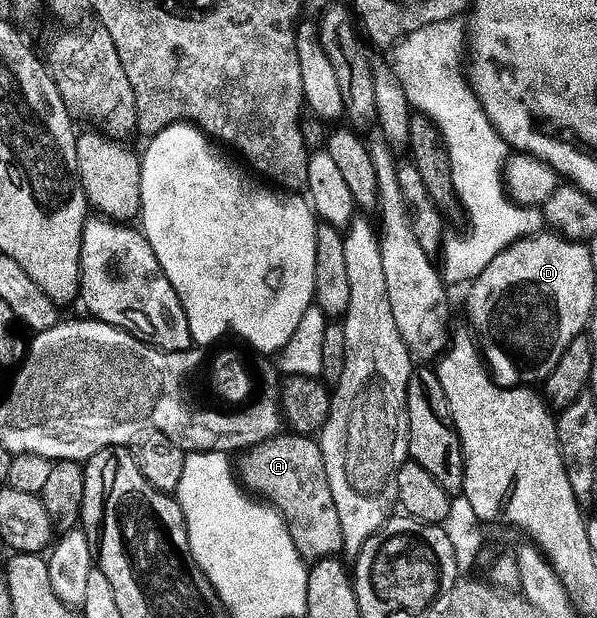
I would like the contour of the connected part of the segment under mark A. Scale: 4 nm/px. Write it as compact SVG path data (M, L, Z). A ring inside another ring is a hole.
M307 434L274 437L238 457L237 475L248 493L270 504L283 517L305 561L330 560L343 552L343 531L318 439L310 440Z

